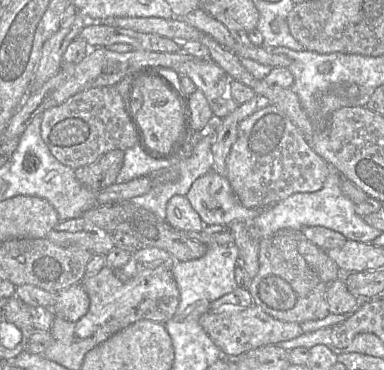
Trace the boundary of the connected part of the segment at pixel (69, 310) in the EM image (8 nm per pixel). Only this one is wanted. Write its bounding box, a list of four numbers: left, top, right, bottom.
[52,283,89,322]

